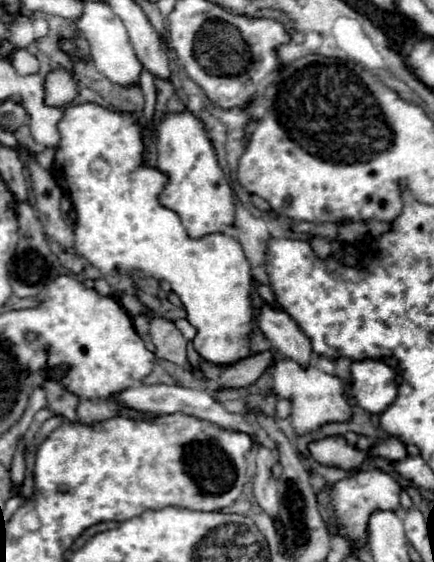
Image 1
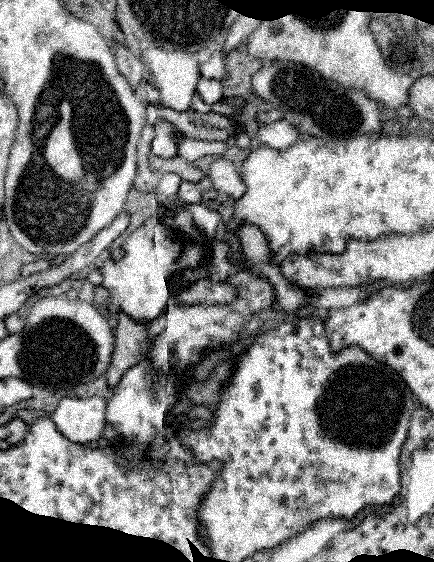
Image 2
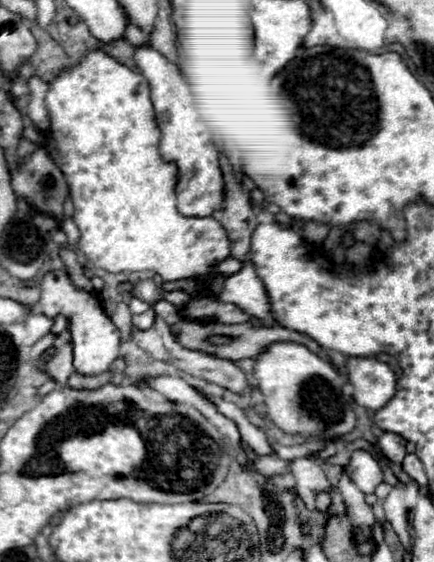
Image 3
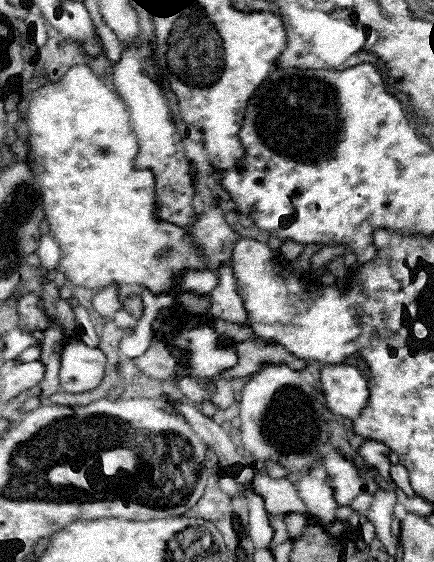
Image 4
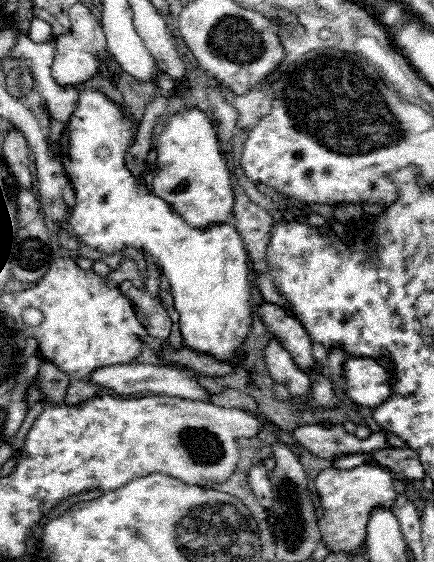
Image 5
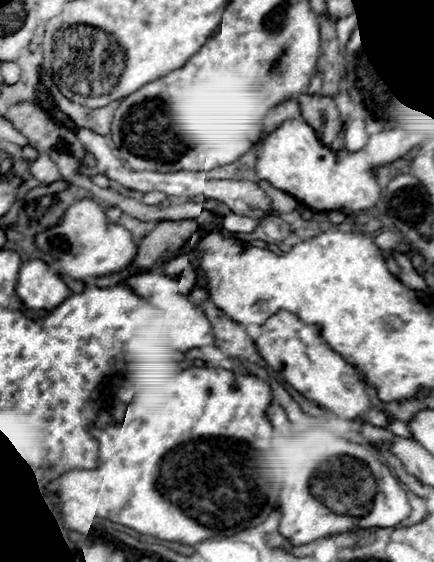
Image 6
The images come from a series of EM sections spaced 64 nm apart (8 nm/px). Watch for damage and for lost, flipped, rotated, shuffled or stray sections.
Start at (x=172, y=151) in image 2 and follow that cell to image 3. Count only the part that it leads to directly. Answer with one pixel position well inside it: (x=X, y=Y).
(x=97, y=344)

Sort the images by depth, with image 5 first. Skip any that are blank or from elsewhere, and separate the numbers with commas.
5, 1, 6, 3, 4, 2

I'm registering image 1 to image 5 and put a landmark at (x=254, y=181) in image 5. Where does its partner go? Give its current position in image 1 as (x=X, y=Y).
(x=253, y=199)

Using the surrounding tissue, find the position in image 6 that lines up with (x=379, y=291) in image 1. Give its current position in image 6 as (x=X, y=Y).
(x=83, y=368)

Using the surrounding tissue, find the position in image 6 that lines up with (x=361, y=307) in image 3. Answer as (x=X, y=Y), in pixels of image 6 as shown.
(x=82, y=346)

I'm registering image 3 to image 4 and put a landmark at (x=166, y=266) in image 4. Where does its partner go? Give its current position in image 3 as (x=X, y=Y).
(x=186, y=253)

